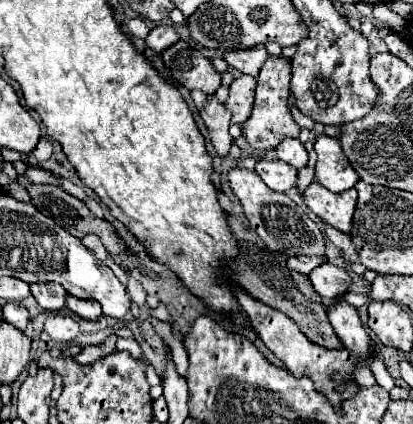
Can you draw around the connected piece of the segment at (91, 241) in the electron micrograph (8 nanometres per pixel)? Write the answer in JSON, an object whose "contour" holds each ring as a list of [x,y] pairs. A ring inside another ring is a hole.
{"contour":[[[87,235],[87,237],[83,237],[81,241],[83,241],[83,245],[85,245],[87,249],[91,249],[101,261],[105,261],[105,259],[109,257],[109,253],[107,253],[105,245],[99,241],[99,237],[95,237],[95,235]]]}

